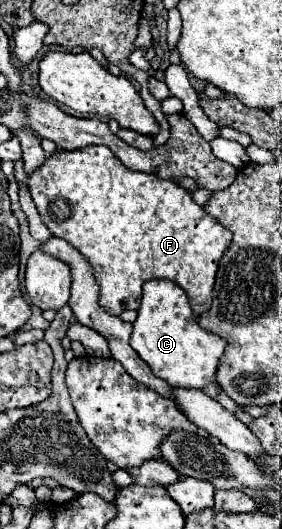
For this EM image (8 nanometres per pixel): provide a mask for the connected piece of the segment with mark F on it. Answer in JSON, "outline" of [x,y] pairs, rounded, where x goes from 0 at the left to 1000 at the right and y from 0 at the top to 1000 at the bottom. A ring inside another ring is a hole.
{"outline":[[[326,274],[270,285],[199,282],[156,312],[113,327],[99,353],[142,410],[184,444],[234,452],[319,490],[340,512],[340,531],[355,535],[348,573],[369,588],[390,595],[426,595],[447,584],[482,588],[504,539],[532,527],[624,531],[660,550],[688,595],[716,595],[745,584],[773,497],[823,459],[823,440],[723,403],[645,350],[582,342],[539,327],[468,323],[383,278]]]}

